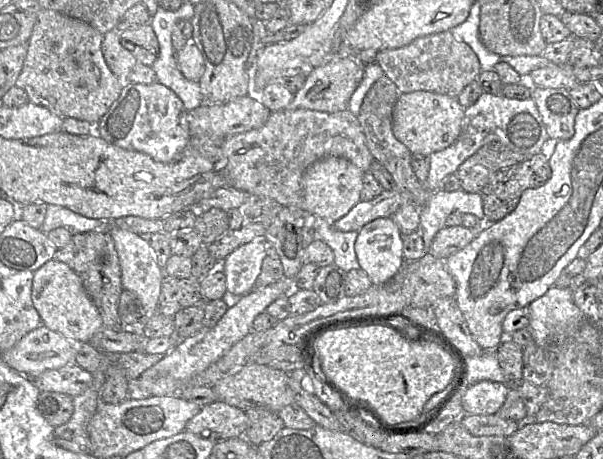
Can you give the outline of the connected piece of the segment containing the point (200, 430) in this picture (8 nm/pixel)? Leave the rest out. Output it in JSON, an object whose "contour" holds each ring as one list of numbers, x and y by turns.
{"contour":[[216,400,202,406,201,410,188,421,185,430,202,438,222,441,244,437,247,426,245,410]]}

